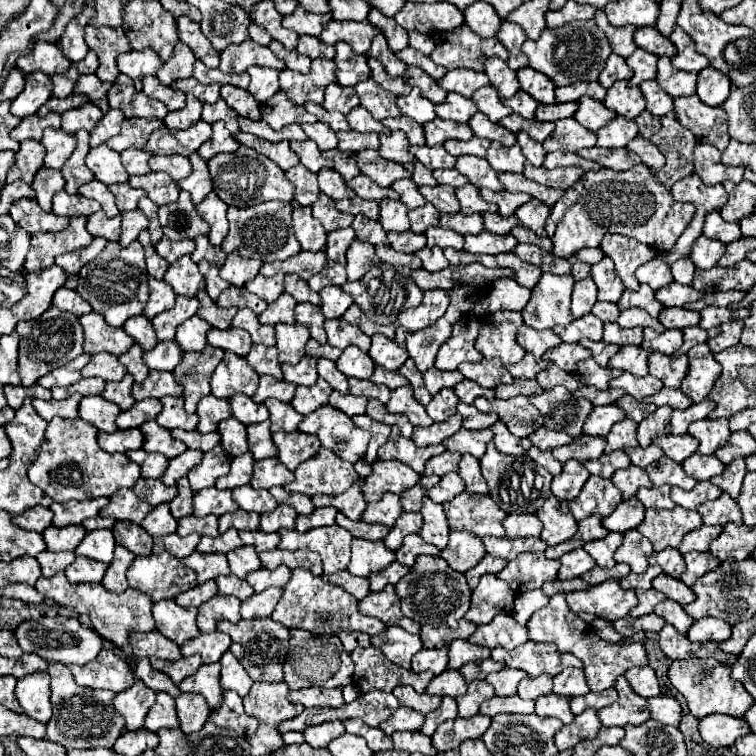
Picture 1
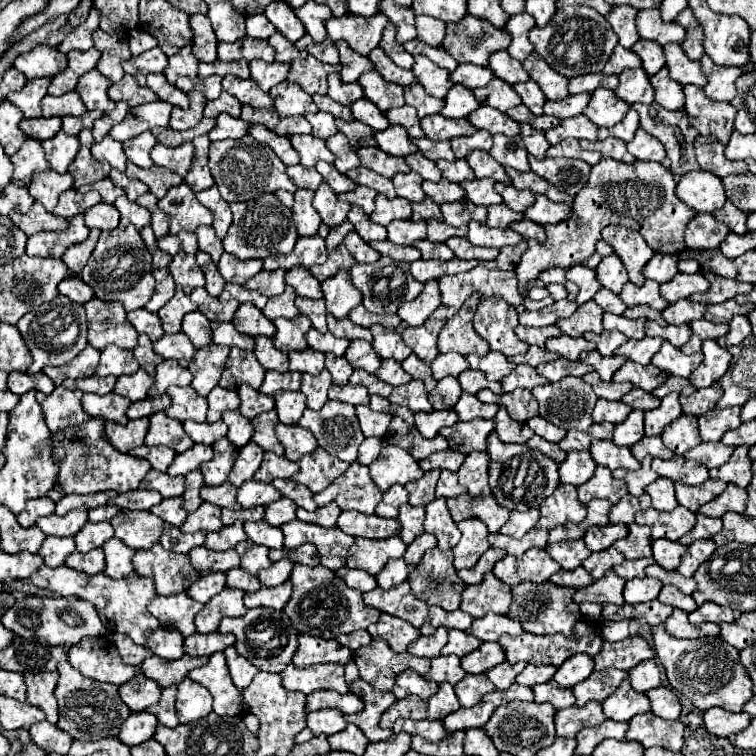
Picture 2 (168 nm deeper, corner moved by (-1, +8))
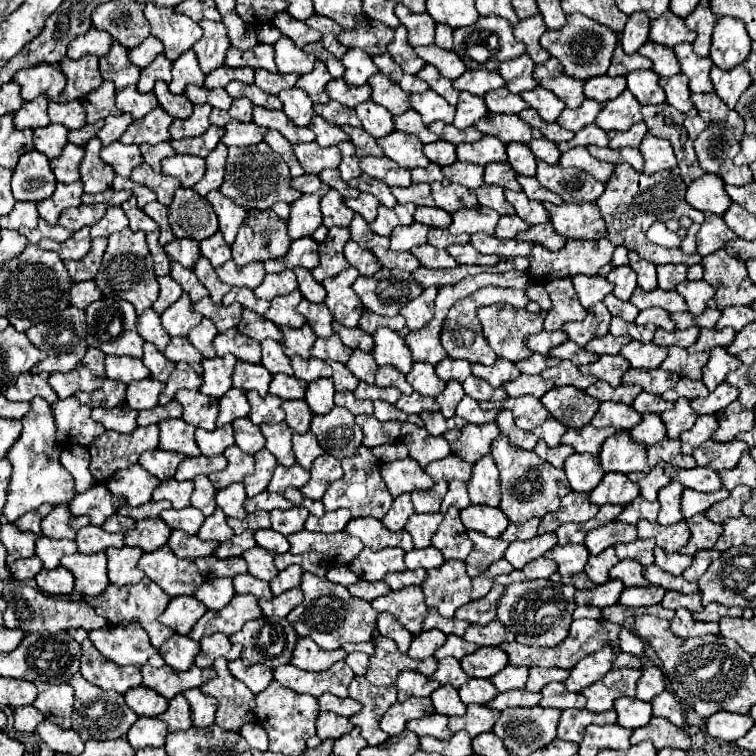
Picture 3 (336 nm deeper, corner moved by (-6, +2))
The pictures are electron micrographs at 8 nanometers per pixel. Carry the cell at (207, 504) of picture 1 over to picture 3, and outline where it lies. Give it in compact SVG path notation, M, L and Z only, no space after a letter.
M242 483L228 485L228 487L224 487L224 489L220 489L216 493L216 505L224 511L226 517L244 519L246 517L244 499L246 499L246 491L244 491L244 485Z

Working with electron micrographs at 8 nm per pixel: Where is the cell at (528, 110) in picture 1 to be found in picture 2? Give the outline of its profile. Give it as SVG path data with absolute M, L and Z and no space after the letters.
M529 79L525 83L515 83L513 89L521 95L523 103L531 109L533 115L543 115L543 103L547 101L547 97L543 95L541 87L533 79Z

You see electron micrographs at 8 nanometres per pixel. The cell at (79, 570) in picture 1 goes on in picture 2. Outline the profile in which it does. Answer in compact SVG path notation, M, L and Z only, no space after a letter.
M95 549L89 553L73 551L71 555L67 555L65 565L75 569L75 571L83 571L87 575L95 575L95 573L101 573L105 569L105 555L101 549Z

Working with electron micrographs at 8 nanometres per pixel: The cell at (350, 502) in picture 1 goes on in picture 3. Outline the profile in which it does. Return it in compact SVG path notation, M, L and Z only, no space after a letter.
M360 447L356 457L346 457L342 461L342 469L344 469L344 477L336 483L332 483L328 487L328 491L322 497L322 503L326 507L326 511L334 511L334 509L348 509L352 513L352 517L374 517L374 519L382 519L386 515L386 511L392 505L392 495L388 493L388 487L384 485L382 477L380 477L380 461L376 461L370 453L368 447Z

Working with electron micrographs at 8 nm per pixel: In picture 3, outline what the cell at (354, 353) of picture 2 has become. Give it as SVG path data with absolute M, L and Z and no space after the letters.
M356 349L350 357L350 361L346 363L346 367L364 383L374 383L374 377L376 377L376 371L378 371L378 365L374 361L374 357L366 351L360 351Z

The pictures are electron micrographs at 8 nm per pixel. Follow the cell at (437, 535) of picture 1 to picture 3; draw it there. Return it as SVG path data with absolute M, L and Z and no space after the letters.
M450 507L444 513L444 521L432 537L432 545L444 553L444 559L466 559L472 551L472 543L468 541L466 527L460 521L460 511Z

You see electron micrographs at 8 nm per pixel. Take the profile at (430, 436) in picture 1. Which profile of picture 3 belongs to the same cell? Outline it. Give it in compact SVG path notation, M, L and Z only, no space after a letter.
M440 411L438 413L422 413L420 415L424 425L426 425L426 431L430 435L444 435L448 429L460 429L466 425L464 419L460 417L452 417L452 419L446 419Z

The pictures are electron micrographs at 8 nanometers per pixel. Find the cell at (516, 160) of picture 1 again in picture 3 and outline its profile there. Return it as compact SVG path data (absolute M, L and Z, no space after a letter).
M508 143L506 151L508 151L508 163L512 165L512 169L518 175L534 177L534 173L536 173L536 157L532 155L528 145L524 145L524 143Z

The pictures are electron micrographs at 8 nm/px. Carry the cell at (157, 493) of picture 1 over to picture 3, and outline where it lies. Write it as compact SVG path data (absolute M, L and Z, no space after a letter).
M168 479L162 481L156 491L152 493L152 499L160 501L160 499L168 499L172 503L174 509L184 509L190 505L190 495L194 491L194 483L192 481L176 481L176 479Z

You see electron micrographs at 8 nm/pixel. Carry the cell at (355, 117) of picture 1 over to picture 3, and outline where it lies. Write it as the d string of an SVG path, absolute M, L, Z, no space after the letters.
M366 101L366 103L360 103L358 107L356 107L356 113L358 113L358 119L362 121L362 127L372 135L372 137L386 137L386 135L390 135L392 131L394 131L394 121L392 121L392 115L384 109L384 107L380 107L380 105L376 105L376 103L372 103L372 101Z

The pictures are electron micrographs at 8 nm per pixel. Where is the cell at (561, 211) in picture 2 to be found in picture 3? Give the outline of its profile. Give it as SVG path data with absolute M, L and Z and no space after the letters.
M544 203L544 209L548 211L554 229L564 237L596 239L606 235L604 219L600 217L596 203Z

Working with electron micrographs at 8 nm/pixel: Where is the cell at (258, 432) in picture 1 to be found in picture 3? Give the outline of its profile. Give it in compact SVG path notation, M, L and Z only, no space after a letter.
M280 421L274 425L262 423L260 431L266 437L266 449L278 459L280 465L290 467L294 463L294 453L292 453L292 443L290 443L292 429L286 425L286 421Z

